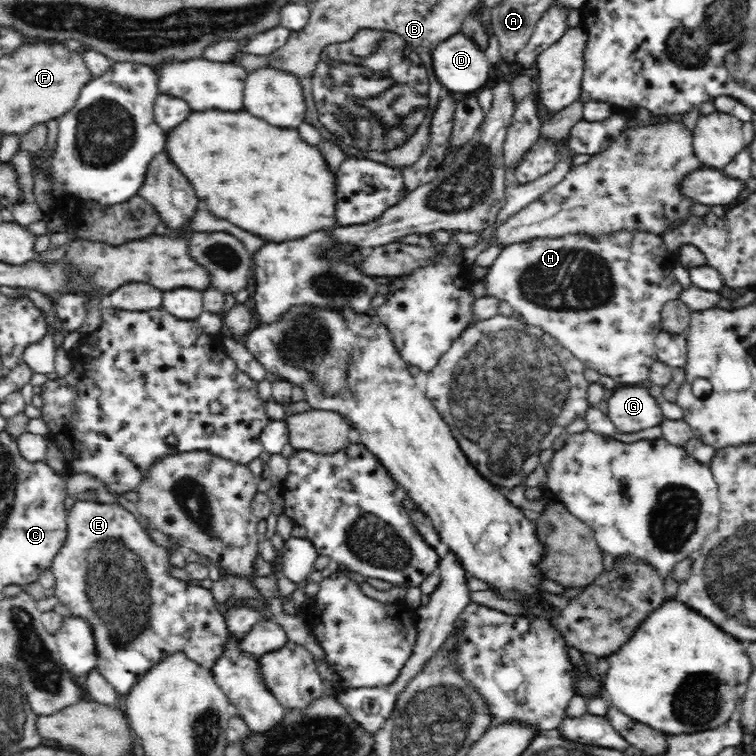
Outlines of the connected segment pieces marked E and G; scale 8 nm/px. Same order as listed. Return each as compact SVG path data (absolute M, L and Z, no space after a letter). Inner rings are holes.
M74 502L67 511L66 537L49 564L54 576L54 592L71 616L81 618L92 629L96 647L96 670L118 694L128 694L160 660L176 652L212 669L226 650L231 634L223 614L207 584L186 586L186 582L170 574L170 549L156 544L138 520L118 503Z
M625 385L608 392L608 417L620 433L635 433L660 427L664 412L646 385Z

